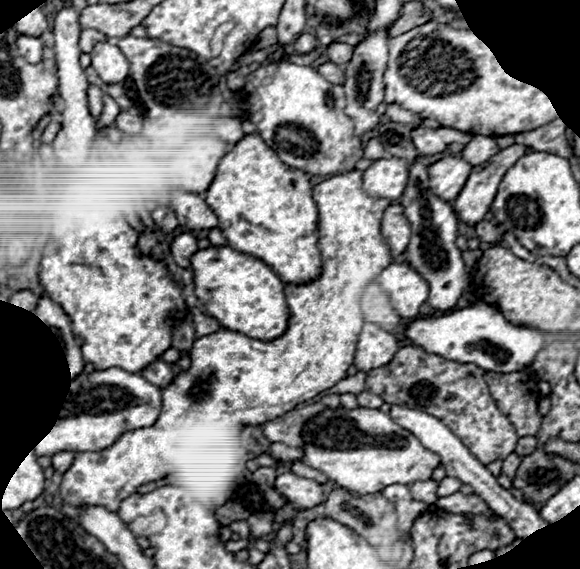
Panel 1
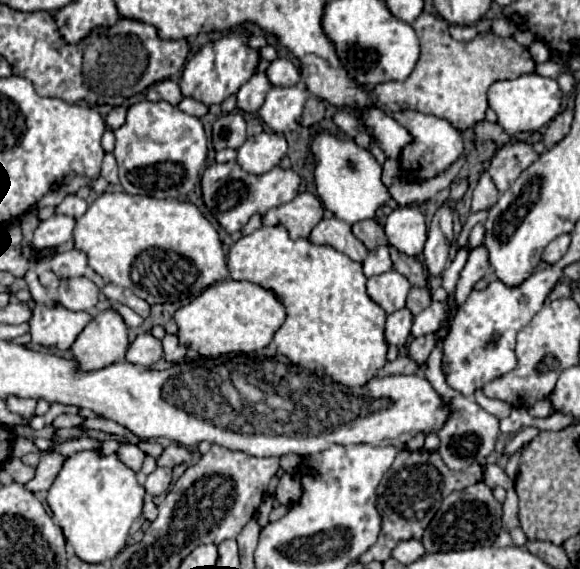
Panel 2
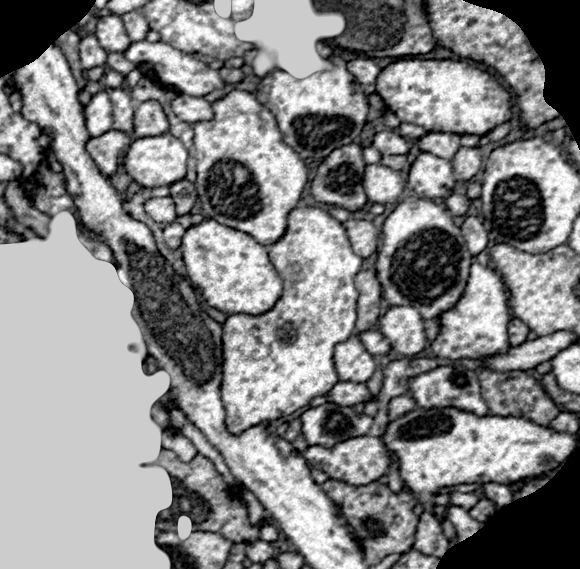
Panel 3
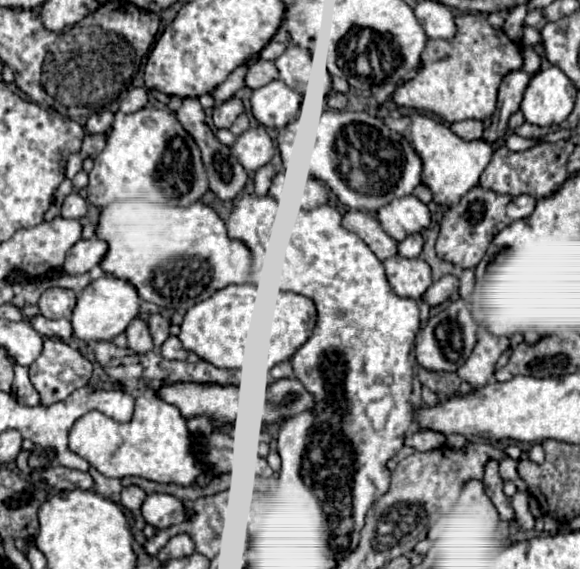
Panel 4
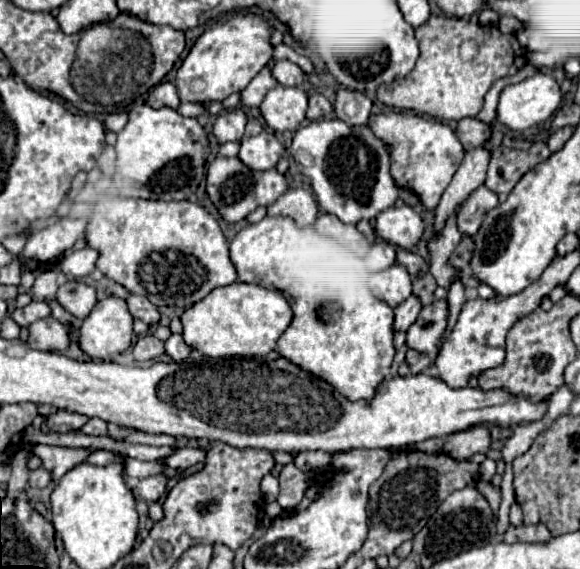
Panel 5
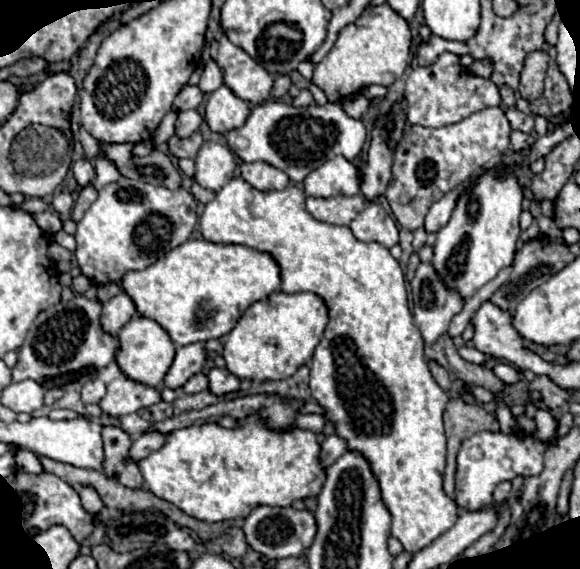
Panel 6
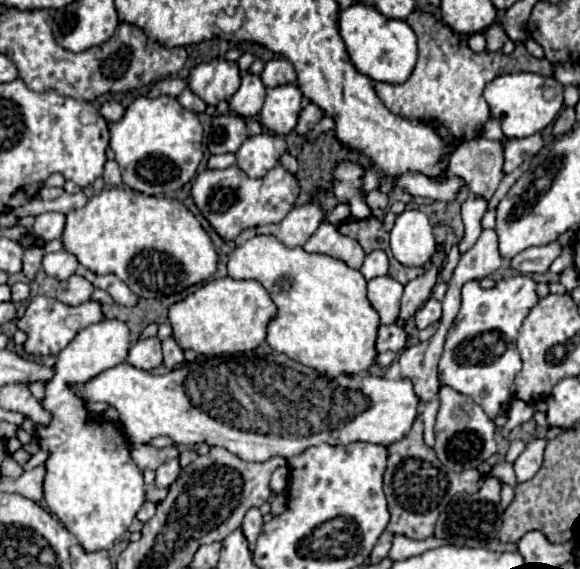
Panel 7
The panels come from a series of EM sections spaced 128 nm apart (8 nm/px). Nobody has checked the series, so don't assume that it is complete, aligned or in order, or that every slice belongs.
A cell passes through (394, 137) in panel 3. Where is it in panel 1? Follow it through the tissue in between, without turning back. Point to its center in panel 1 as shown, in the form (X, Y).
(426, 143)

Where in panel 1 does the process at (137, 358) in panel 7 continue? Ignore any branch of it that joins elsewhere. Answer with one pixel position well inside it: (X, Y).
(191, 210)

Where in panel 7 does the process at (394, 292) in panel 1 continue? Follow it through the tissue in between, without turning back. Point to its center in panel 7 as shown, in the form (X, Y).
(413, 242)

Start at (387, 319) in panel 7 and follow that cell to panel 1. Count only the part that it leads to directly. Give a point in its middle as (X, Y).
(376, 347)

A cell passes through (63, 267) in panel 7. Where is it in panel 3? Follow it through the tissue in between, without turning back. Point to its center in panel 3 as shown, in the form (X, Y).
(190, 110)

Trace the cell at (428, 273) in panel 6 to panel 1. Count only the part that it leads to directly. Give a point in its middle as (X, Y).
(288, 429)

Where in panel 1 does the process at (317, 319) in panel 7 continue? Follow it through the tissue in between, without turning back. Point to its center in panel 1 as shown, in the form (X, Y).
(235, 381)

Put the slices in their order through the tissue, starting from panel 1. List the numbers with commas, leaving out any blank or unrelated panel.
1, 6, 4, 3, 5, 2, 7

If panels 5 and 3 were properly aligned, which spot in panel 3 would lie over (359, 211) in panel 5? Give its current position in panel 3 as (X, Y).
(390, 297)

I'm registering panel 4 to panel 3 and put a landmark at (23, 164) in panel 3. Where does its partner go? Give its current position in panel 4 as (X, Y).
(19, 428)

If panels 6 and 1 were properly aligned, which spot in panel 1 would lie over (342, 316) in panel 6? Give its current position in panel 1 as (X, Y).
(274, 343)

